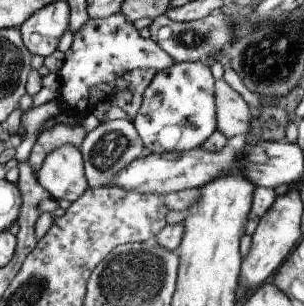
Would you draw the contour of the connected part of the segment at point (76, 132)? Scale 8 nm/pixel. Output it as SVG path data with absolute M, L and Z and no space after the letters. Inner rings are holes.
M56 122L39 133L38 142L33 145L27 159L28 165L35 174L42 165L43 159L57 147L71 145L78 148L87 133L80 124L69 125Z

